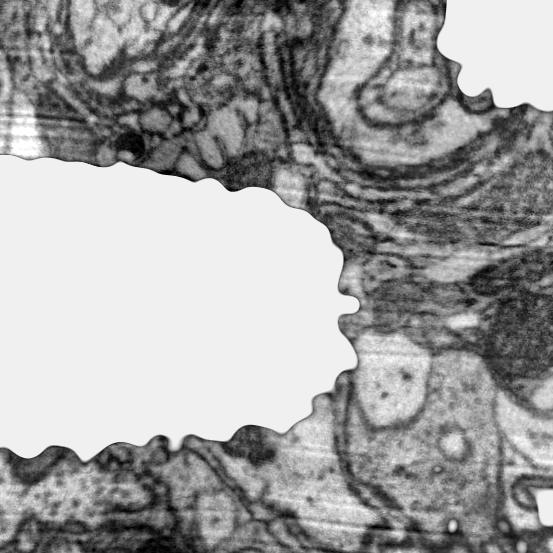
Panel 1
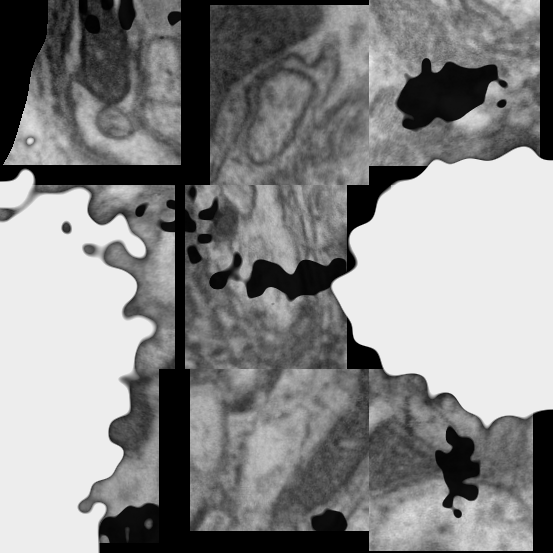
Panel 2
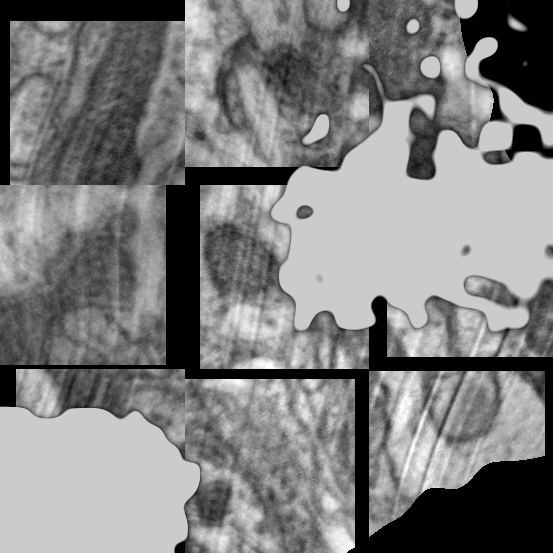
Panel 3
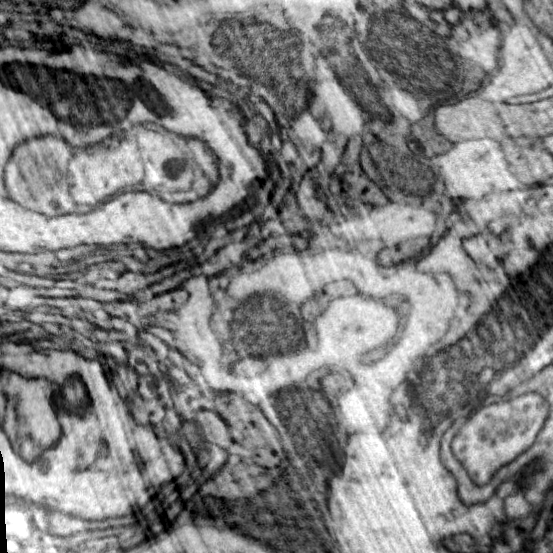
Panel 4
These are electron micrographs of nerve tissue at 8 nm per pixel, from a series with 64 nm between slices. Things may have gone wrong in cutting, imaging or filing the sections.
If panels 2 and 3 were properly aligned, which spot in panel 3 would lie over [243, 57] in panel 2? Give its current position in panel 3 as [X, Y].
[68, 161]

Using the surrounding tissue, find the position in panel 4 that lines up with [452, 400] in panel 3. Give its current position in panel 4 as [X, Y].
[42, 191]

